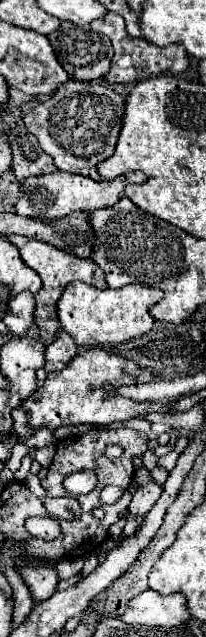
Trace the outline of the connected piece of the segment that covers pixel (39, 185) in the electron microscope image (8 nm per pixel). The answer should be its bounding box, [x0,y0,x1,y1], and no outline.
[16,170,148,220]

